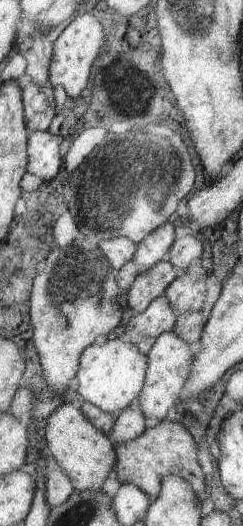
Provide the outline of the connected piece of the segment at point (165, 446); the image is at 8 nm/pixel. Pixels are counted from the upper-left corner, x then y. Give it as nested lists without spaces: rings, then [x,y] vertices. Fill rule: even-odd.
[[[164,419],[160,421],[154,429],[146,429],[140,437],[136,437],[134,441],[126,443],[126,445],[114,445],[116,449],[116,477],[120,483],[128,483],[128,485],[136,485],[138,489],[142,489],[152,501],[160,495],[162,491],[162,481],[166,477],[182,477],[196,493],[196,499],[200,503],[204,503],[210,495],[206,483],[204,483],[204,475],[200,471],[200,465],[196,461],[196,449],[194,449],[194,441],[190,437],[190,433],[182,427],[182,423],[174,421],[174,419]]]

